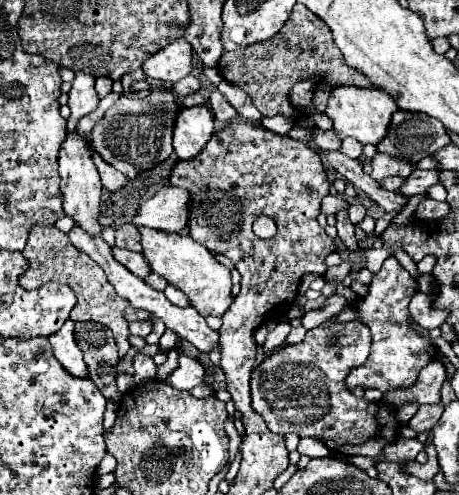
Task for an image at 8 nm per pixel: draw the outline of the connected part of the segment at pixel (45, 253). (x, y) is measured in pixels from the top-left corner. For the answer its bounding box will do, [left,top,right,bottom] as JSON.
[20,226,130,360]

